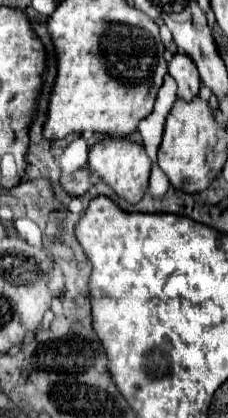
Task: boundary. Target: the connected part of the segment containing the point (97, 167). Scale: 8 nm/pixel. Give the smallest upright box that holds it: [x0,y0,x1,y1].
[88,139,150,203]

